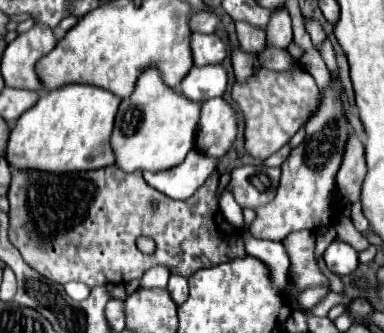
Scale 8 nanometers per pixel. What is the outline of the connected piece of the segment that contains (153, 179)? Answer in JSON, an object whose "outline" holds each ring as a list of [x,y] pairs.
{"outline":[[[192,149],[192,153],[188,153],[184,163],[160,173],[144,171],[142,175],[150,187],[158,189],[170,199],[188,199],[216,171],[216,165],[218,165],[216,157],[210,157],[198,149]]]}

